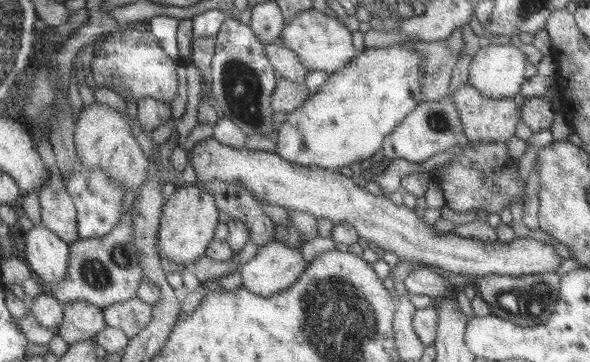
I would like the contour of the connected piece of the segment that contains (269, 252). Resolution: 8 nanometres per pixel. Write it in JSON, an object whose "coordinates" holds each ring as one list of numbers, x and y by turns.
{"coordinates":[[277,241,268,242,259,247,257,254,239,268,241,287,250,290,255,296,270,297,279,294,295,285,309,264,311,263,303,258,301,248,292,248]]}

